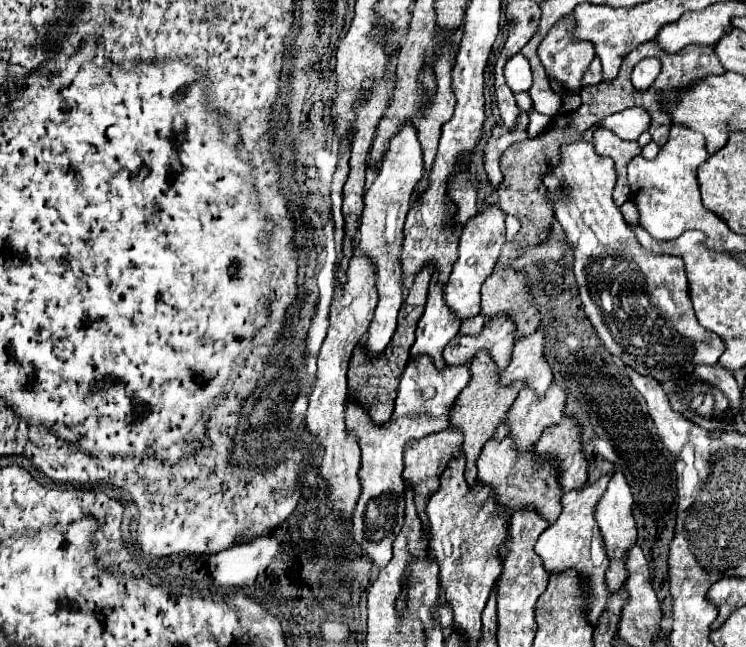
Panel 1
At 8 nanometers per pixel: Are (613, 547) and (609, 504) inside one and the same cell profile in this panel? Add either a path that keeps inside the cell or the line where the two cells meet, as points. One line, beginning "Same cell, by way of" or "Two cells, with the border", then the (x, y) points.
Same cell, by way of (609, 538)

